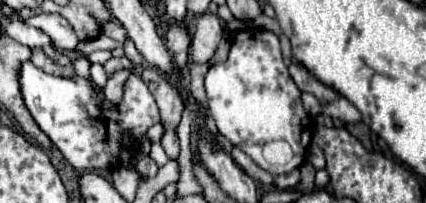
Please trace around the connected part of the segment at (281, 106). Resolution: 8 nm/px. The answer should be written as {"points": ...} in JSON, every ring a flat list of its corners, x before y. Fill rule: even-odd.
{"points":[[249,28,235,34,227,62,211,66,205,76,205,90,209,110,215,118,217,130,235,146,239,146,251,160,269,174,285,174,305,162,307,146,313,136,313,120,301,102,301,90,291,80,283,62,279,38,261,28],[271,140,285,140,291,144,295,156,285,166,271,166,263,160,261,148]]}

